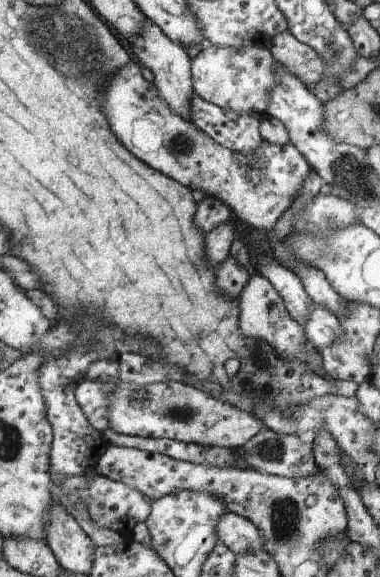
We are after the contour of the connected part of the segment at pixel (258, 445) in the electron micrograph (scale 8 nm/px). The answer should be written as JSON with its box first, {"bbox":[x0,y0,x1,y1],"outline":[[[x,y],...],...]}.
{"bbox":[236,424,319,479],"outline":[[[263,424],[263,428],[240,446],[236,453],[238,459],[246,462],[251,469],[269,472],[271,475],[288,476],[290,479],[304,479],[316,475],[319,468],[314,459],[312,444],[304,444],[298,435],[280,435]]]}

